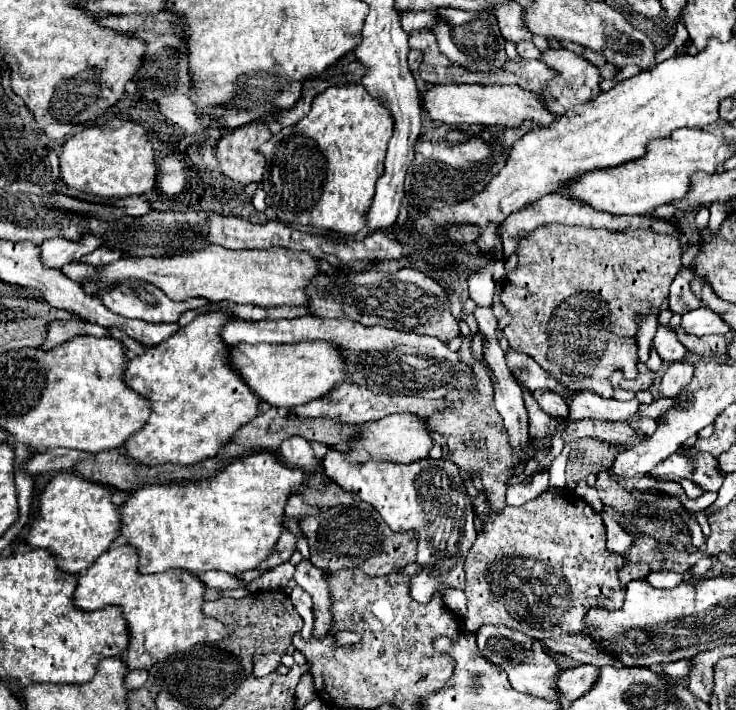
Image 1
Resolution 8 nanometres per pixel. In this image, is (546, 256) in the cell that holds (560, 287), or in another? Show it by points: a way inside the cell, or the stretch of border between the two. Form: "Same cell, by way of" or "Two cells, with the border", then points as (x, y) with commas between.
Same cell, by way of (551, 281)

